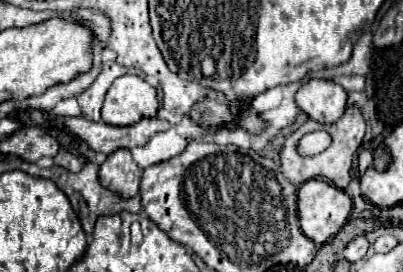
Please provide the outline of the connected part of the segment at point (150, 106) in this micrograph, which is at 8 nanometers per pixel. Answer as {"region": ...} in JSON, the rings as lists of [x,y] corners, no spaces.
{"region":[[[124,75],[108,89],[102,107],[102,121],[116,127],[128,127],[144,117],[156,117],[156,111],[156,89],[142,77]]]}

